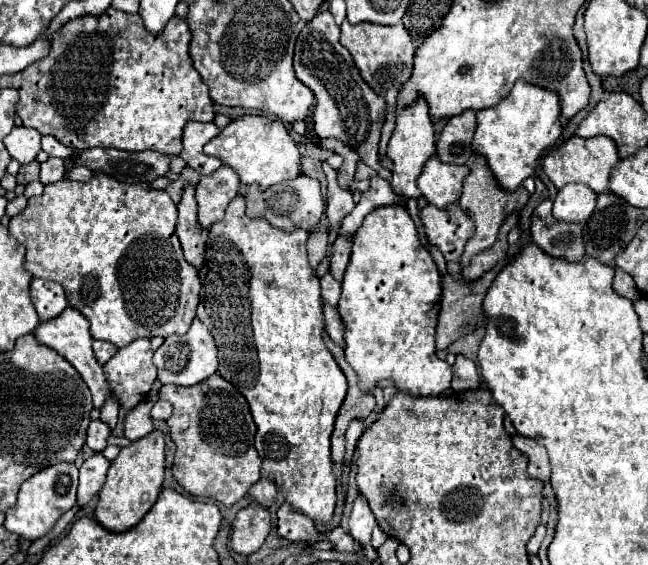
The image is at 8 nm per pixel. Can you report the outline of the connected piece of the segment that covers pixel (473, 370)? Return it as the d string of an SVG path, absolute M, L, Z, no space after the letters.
M462 355L456 356L455 375L453 376L451 388L454 391L461 392L480 387L480 376L475 363Z

